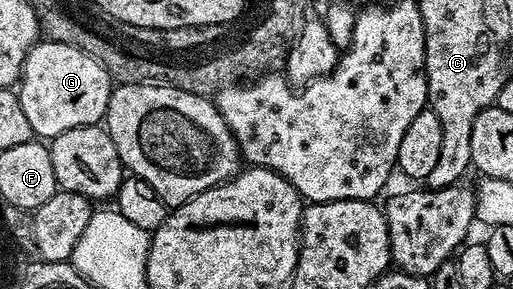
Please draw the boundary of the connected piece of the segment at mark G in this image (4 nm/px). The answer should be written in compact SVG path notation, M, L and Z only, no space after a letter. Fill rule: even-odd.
M47 39L33 45L18 82L22 111L40 139L57 137L74 127L101 124L108 116L113 88L112 76L90 55L78 51L78 47Z

